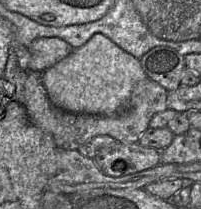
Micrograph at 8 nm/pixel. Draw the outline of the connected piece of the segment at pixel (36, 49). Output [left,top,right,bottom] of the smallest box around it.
[28,37,73,72]

